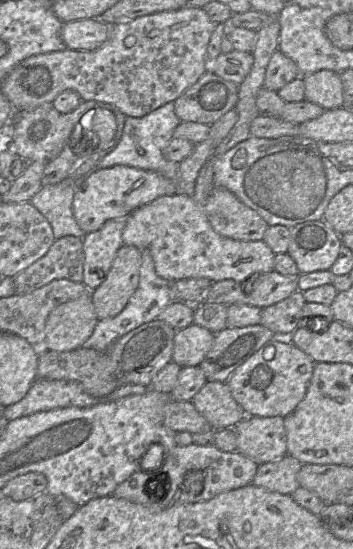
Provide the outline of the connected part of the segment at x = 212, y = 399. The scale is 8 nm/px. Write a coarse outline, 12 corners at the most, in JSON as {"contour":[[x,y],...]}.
{"contour":[[207,381],[191,402],[215,431],[247,417],[226,382]]}

